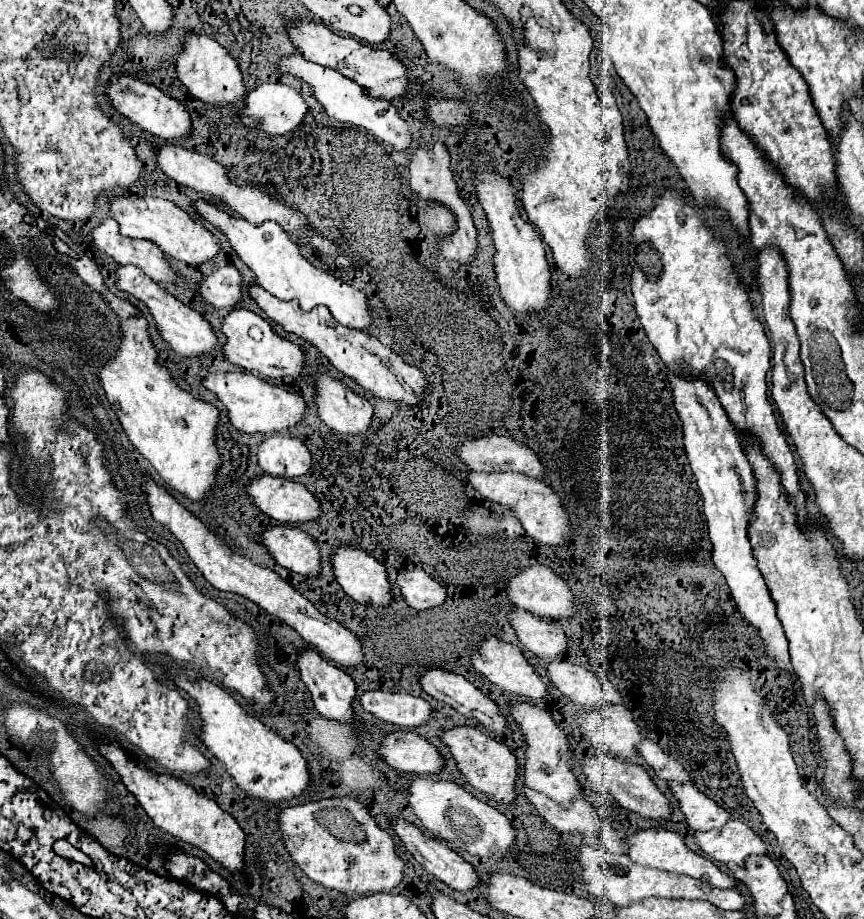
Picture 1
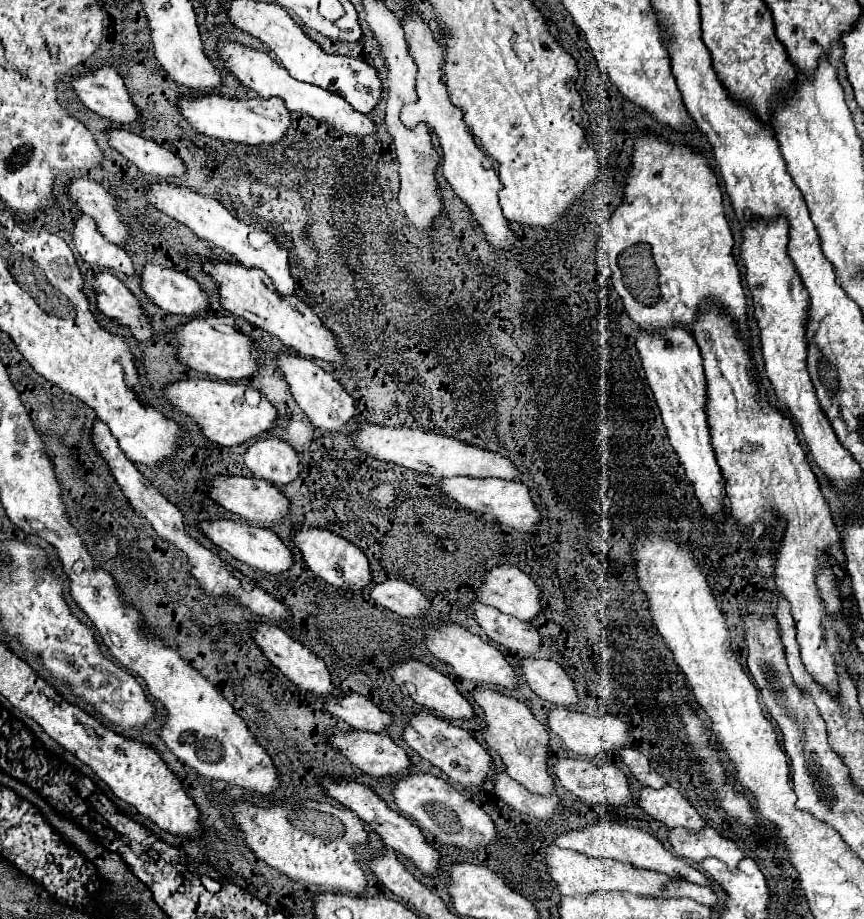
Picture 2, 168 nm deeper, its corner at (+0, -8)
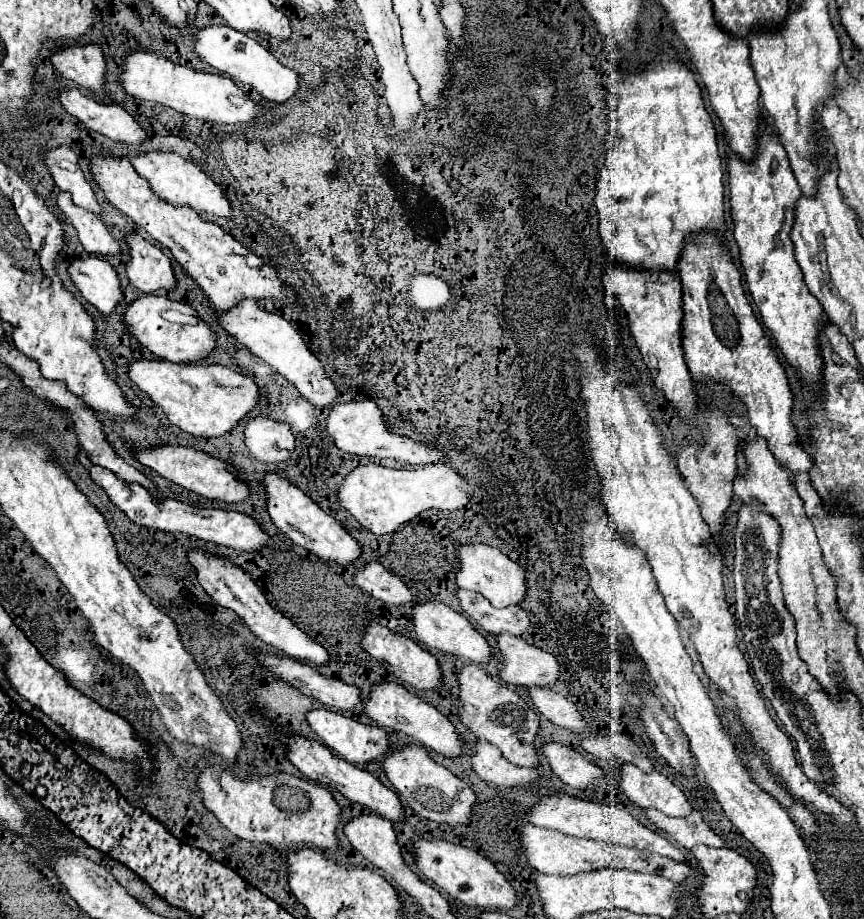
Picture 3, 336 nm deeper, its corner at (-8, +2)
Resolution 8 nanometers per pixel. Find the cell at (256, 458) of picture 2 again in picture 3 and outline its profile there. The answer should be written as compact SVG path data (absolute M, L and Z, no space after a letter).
M253 417L245 427L245 445L261 463L287 461L295 451L295 437L287 423Z

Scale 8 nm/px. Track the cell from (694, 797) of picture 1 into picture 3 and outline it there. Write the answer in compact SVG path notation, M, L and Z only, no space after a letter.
M625 763L621 767L617 787L643 809L653 807L671 817L685 817L693 813L693 805L685 793L659 771L643 773L639 767Z

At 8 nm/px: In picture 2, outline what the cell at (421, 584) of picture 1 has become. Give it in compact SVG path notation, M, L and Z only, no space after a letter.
M393 579L377 583L369 589L369 595L375 603L401 617L419 617L429 611L429 601L425 599L425 595L407 581Z

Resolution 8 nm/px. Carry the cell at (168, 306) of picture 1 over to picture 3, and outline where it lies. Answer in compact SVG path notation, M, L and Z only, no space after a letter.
M81 257L69 267L69 275L83 297L93 303L105 317L115 313L115 307L123 299L121 281L117 271L101 257Z

